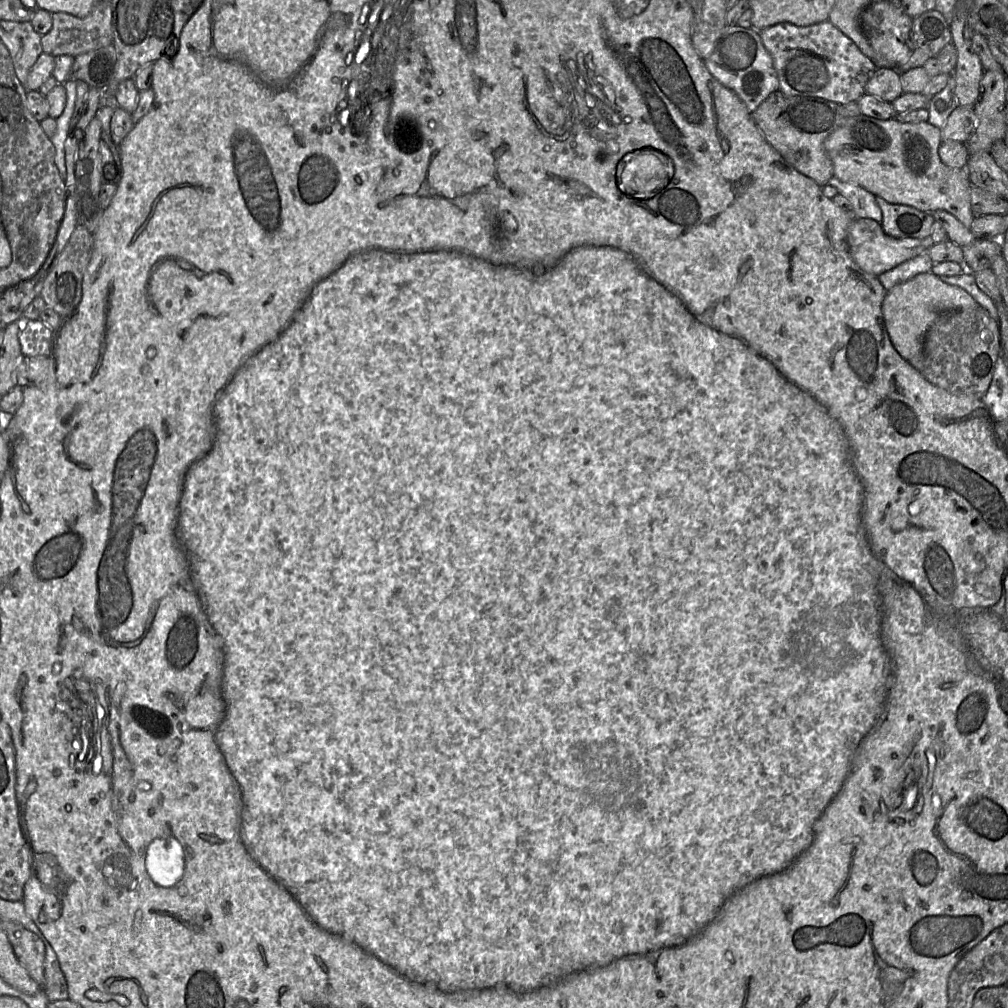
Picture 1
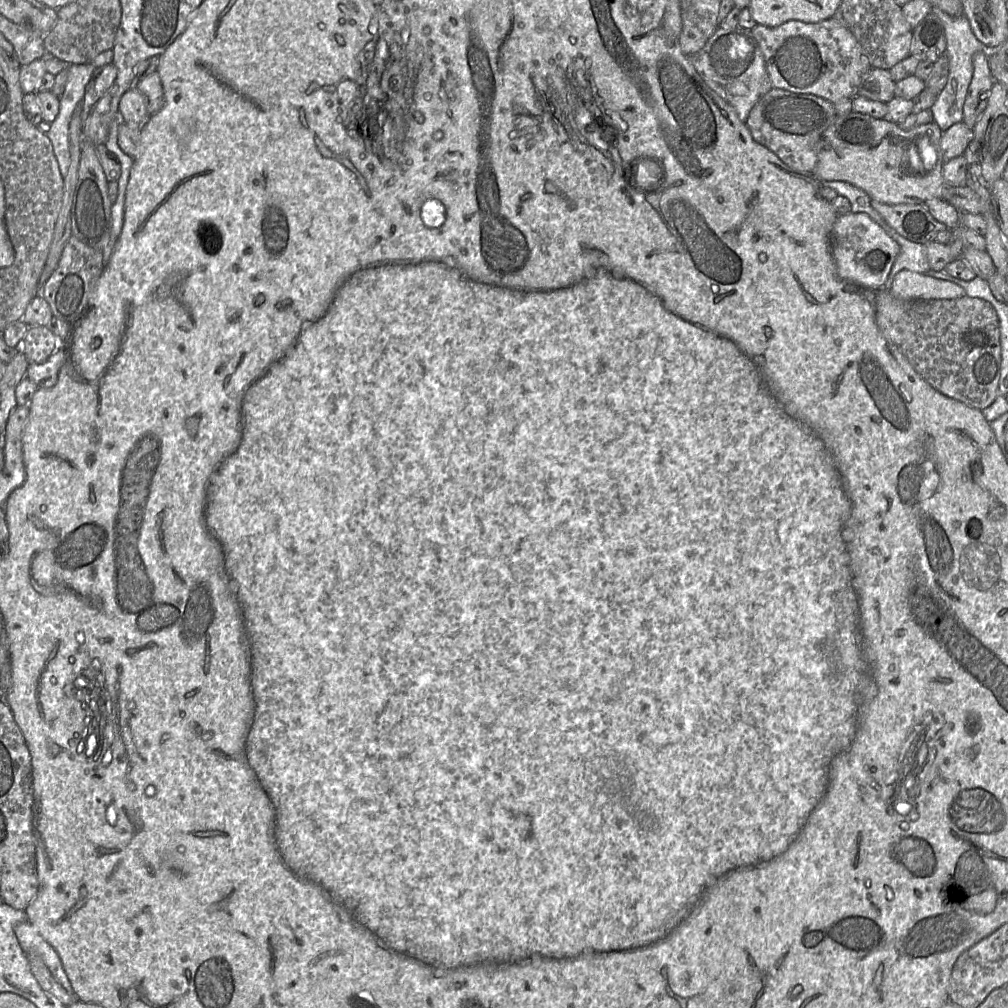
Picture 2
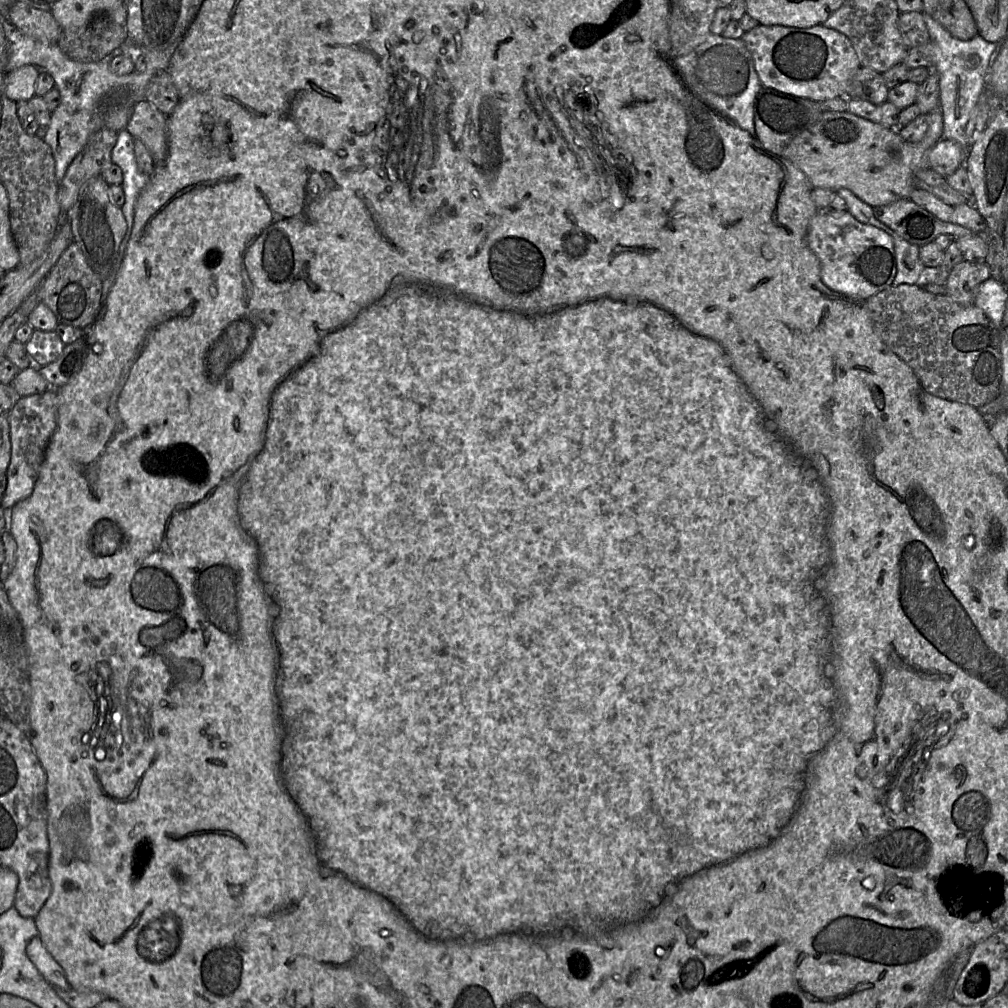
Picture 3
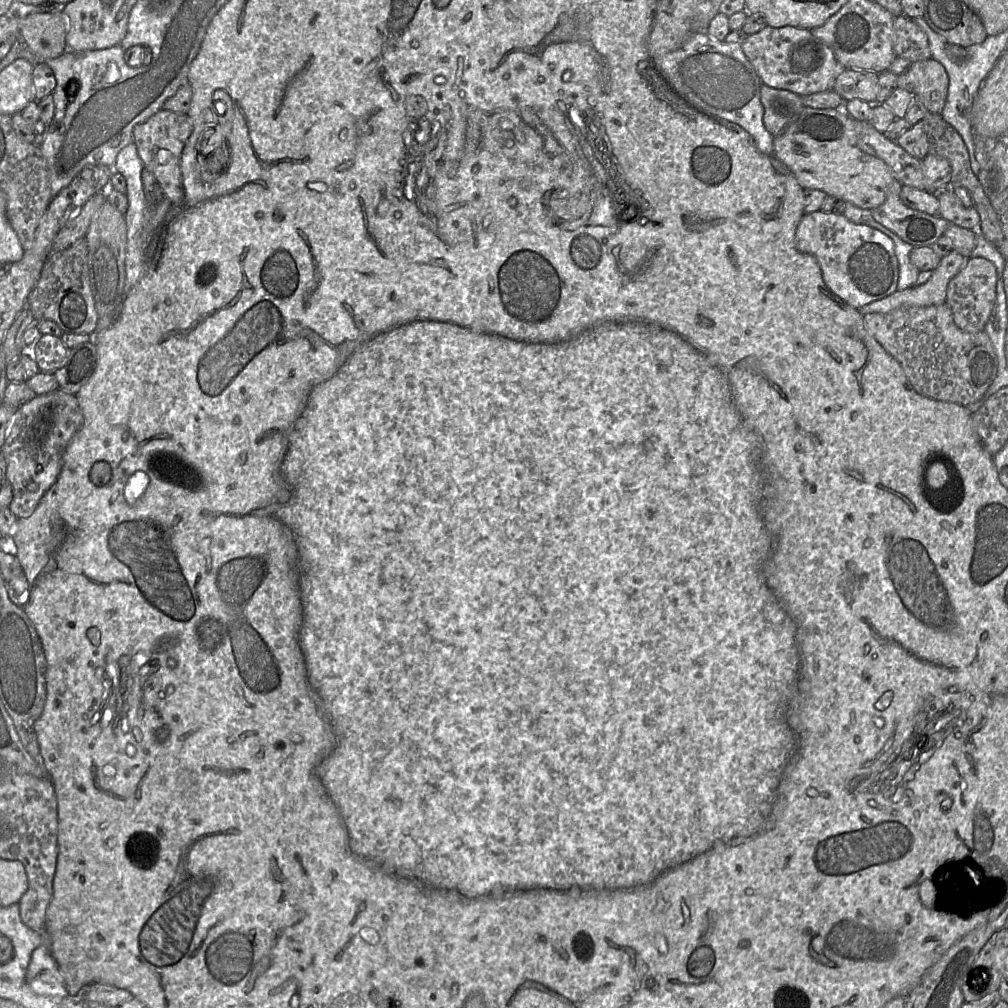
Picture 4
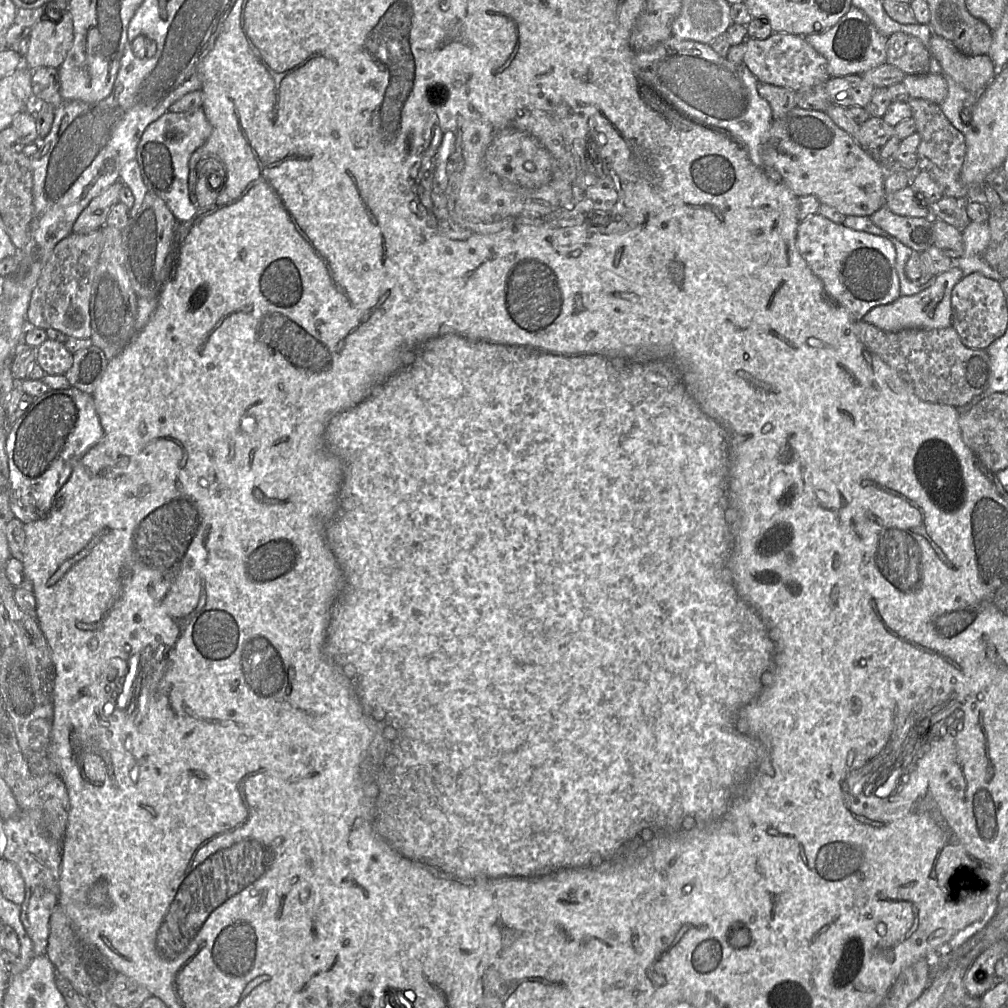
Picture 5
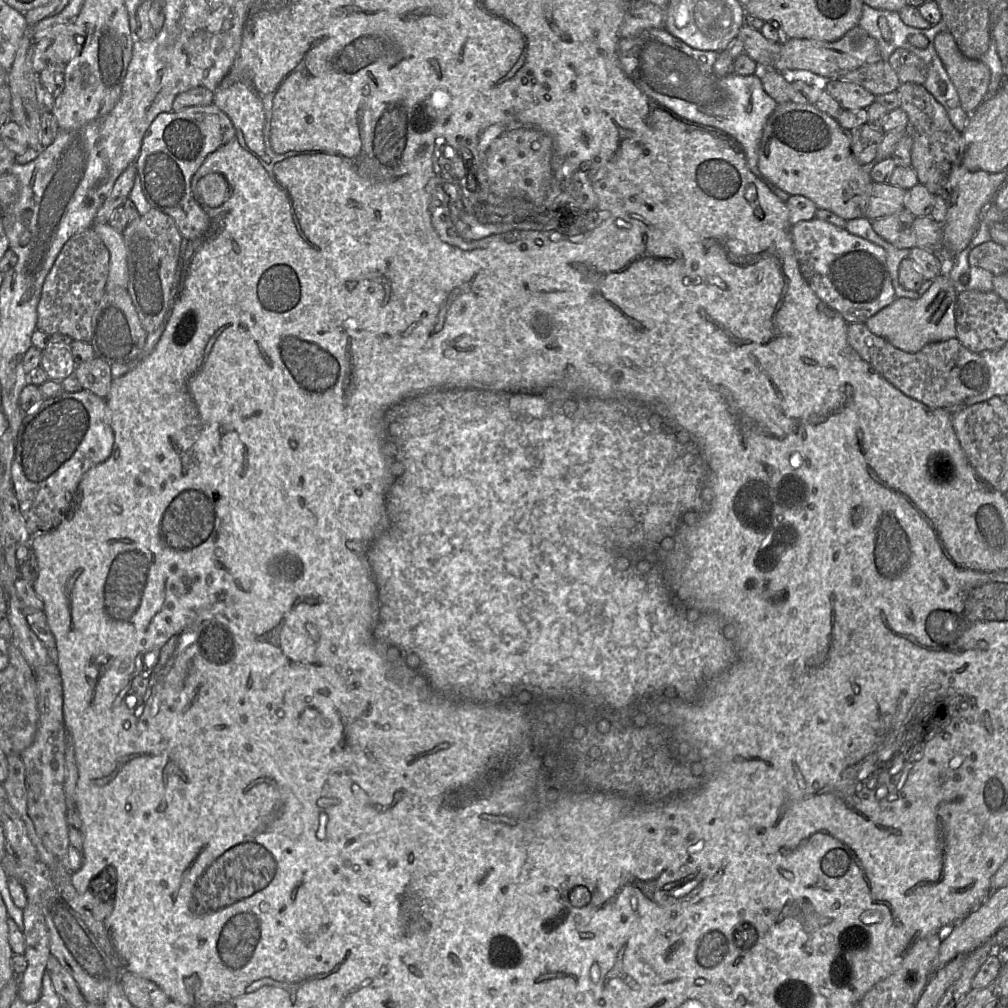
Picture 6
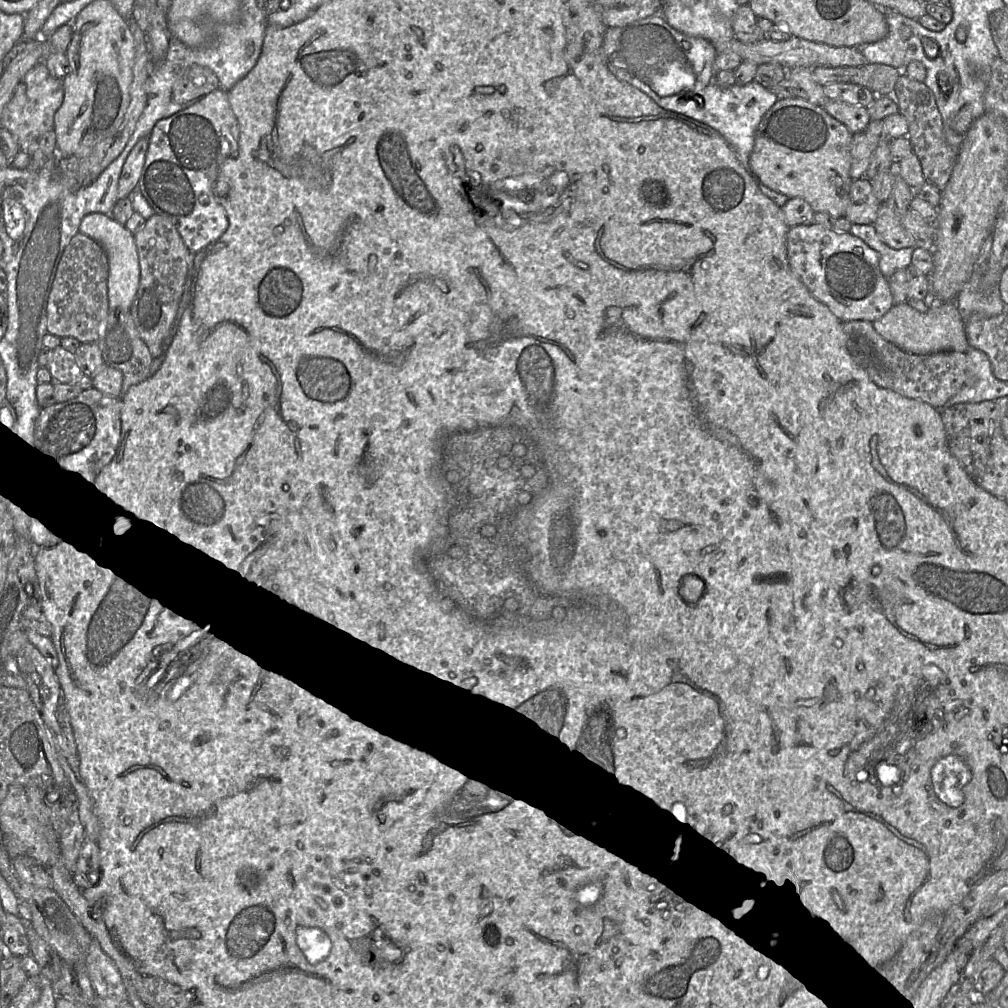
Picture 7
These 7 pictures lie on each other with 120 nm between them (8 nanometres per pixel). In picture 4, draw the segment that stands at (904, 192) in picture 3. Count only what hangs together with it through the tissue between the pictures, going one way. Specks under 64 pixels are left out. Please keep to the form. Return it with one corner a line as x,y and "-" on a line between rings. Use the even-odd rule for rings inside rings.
928,58
913,62
907,72
912,78
913,95
919,97
928,112
941,114
949,86
943,65
-
805,107
799,116
780,134
773,137
773,155
795,176
797,182
805,190
818,189
829,196
850,202
862,209
875,209
886,199
892,182
895,180
886,163
864,152
858,145
854,118
842,109
815,109

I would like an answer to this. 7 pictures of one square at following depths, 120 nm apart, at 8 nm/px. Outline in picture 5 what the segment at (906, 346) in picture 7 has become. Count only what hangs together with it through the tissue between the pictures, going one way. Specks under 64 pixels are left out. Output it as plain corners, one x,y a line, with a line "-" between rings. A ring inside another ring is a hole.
951,266
948,270
935,276
934,283
928,288
914,295
900,295
895,301
889,304
873,307
864,315
862,320
888,332
898,332
903,329
946,328
952,325
951,292
962,277
963,273
961,269

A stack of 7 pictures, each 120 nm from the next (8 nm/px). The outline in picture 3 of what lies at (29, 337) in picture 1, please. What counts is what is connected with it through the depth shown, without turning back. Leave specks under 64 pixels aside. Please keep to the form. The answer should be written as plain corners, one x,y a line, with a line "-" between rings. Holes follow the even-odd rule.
37,329
33,331
31,338
25,344
31,365
37,369
57,360
64,346
65,344
55,331

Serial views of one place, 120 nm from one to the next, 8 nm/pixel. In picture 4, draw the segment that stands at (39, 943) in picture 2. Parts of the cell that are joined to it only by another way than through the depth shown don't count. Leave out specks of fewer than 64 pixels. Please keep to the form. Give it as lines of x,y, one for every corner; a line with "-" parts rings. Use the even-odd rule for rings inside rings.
42,944
31,954
26,982
39,995
61,997
69,995
60,968
50,951

